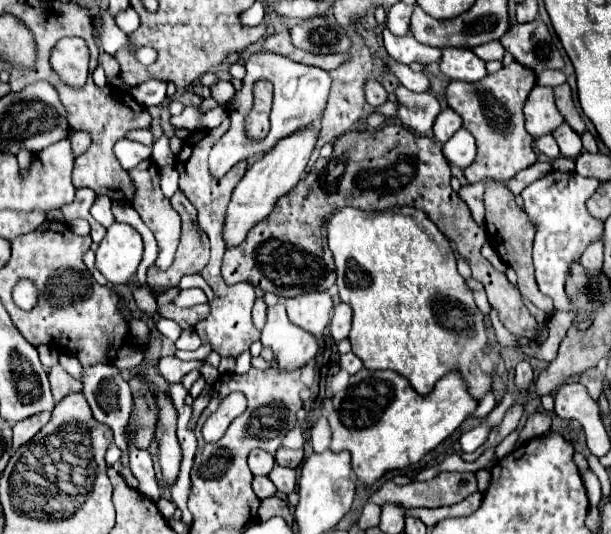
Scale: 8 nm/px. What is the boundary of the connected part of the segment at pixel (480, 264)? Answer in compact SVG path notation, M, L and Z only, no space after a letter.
M389 124L379 130L365 130L365 132L347 132L335 142L335 150L329 158L329 162L321 170L311 170L297 188L293 188L279 204L273 208L271 216L267 220L259 222L249 234L239 248L231 248L223 256L223 280L225 284L237 284L237 282L249 282L255 288L261 288L263 292L273 292L281 298L293 298L303 292L315 292L315 290L329 290L335 284L335 262L325 258L327 254L327 244L323 240L323 224L329 220L331 214L339 212L345 206L361 208L365 212L381 212L389 208L401 208L401 206L413 206L417 210L423 210L427 218L447 236L447 240L455 246L459 256L463 256L469 266L471 266L471 276L479 280L485 286L489 304L499 310L499 318L503 326L517 338L527 338L535 340L537 338L537 320L535 316L525 308L523 298L519 290L509 284L505 274L495 272L487 260L481 256L481 246L487 242L487 232L485 228L477 226L475 220L471 220L471 212L467 204L459 200L459 196L453 192L451 184L451 170L447 160L443 158L441 146L427 136L415 136L401 124Z

